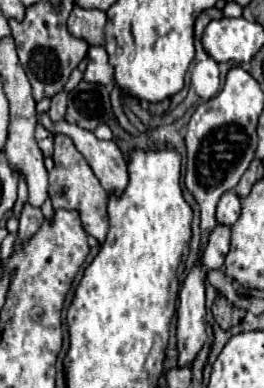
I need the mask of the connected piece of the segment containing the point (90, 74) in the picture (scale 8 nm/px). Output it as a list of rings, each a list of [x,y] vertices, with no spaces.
[[[90,47],[88,51],[88,67],[84,71],[84,81],[108,85],[112,81],[114,69],[108,63],[108,55],[104,47]]]

